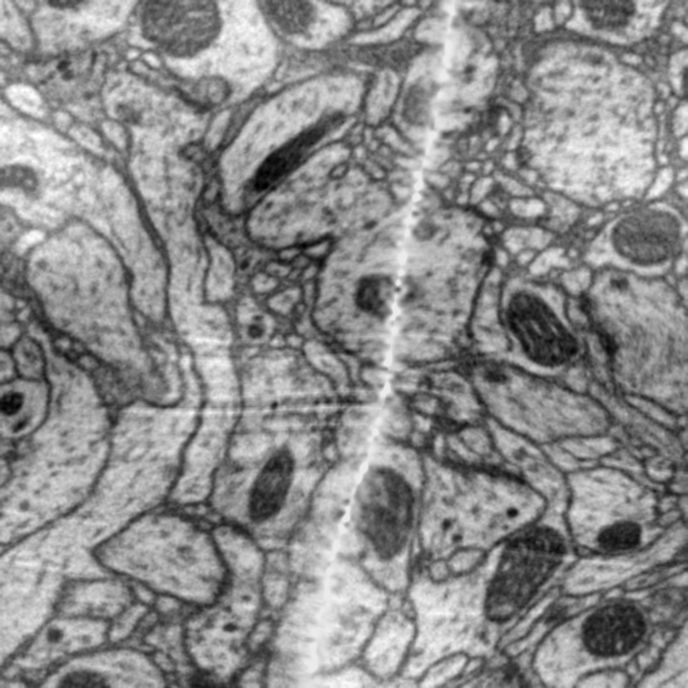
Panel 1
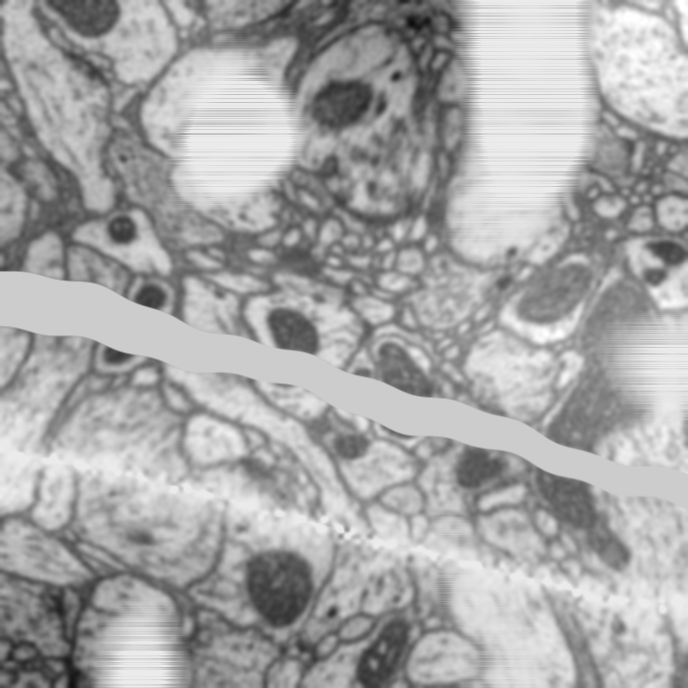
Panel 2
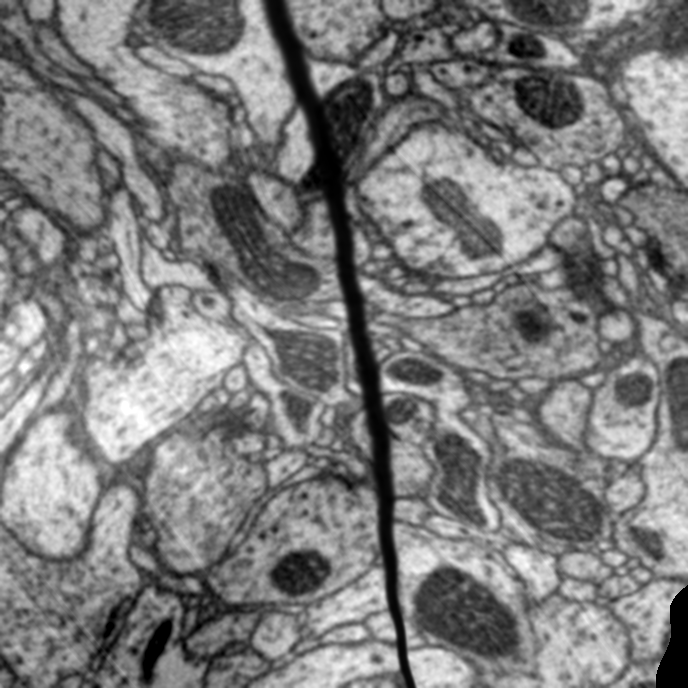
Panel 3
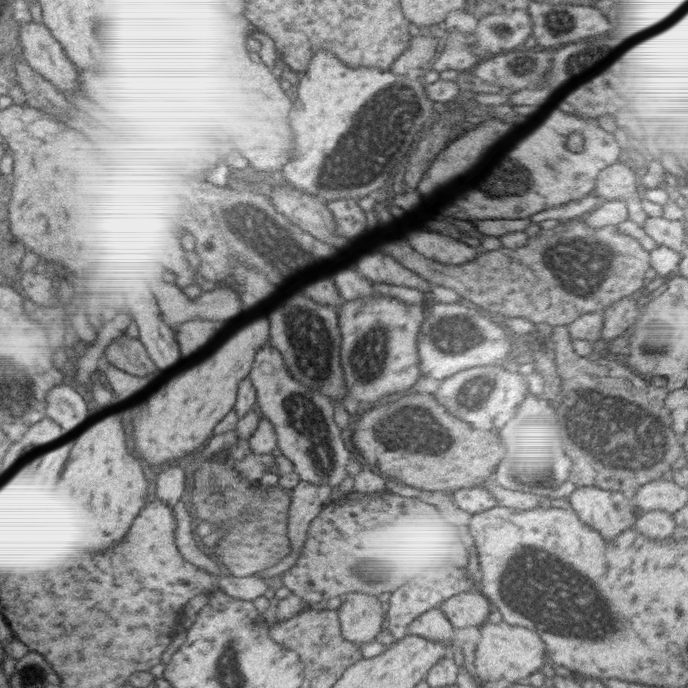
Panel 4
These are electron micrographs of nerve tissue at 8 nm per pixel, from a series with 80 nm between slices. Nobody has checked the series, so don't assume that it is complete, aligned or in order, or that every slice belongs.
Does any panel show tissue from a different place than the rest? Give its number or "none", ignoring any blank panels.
none

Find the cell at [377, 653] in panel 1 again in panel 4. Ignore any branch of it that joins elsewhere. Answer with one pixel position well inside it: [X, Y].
[362, 615]

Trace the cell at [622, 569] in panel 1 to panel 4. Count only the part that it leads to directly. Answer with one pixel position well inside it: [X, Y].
[506, 652]

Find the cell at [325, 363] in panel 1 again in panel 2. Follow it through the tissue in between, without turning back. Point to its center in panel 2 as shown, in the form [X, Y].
[217, 442]

